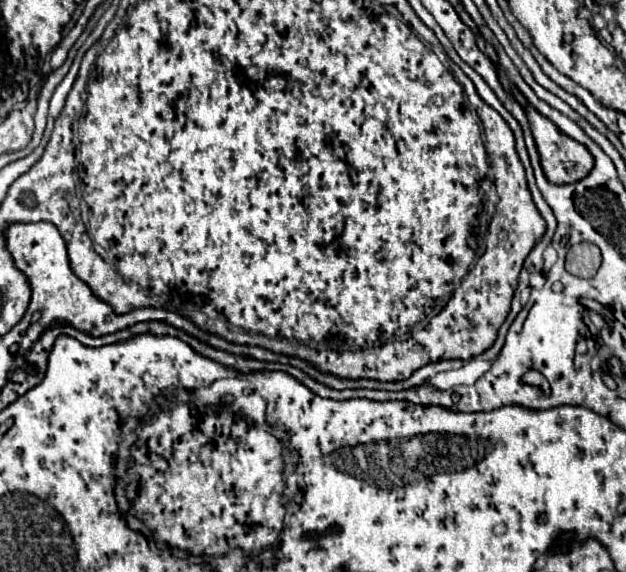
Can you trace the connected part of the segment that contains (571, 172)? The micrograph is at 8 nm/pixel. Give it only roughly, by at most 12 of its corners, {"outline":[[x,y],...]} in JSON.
{"outline":[[517,87],[551,183],[581,181],[593,169],[591,153],[537,113]]}

